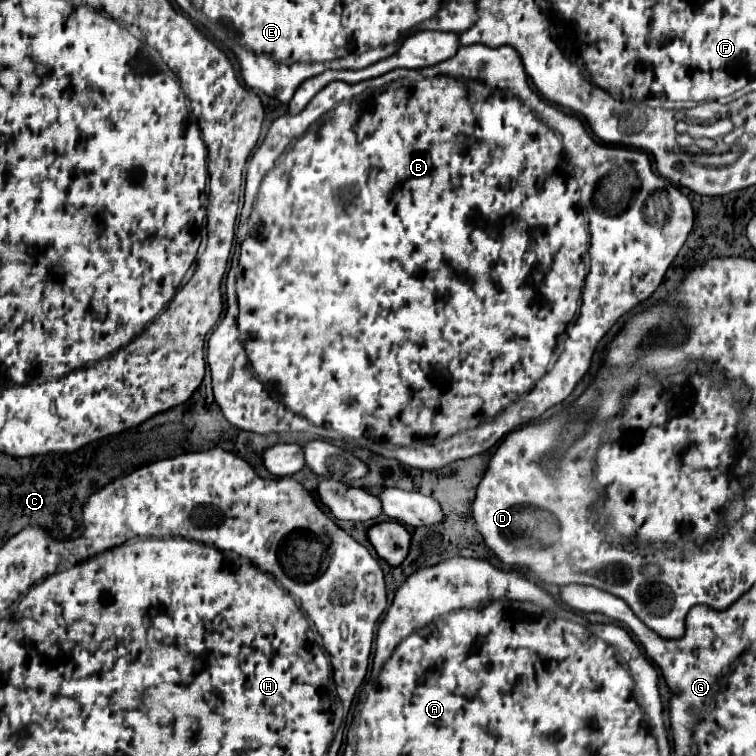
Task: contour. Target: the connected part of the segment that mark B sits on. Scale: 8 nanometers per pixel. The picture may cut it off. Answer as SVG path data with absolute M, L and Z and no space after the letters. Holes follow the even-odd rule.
M472 44L472 46L460 46L456 56L440 62L434 66L434 72L438 74L444 74L444 76L418 76L414 78L408 70L394 70L394 72L388 72L380 78L372 78L372 80L362 80L358 84L346 84L346 82L330 82L326 88L322 88L318 92L318 96L314 96L310 100L310 104L296 116L292 114L286 114L286 116L280 116L272 122L264 142L254 150L254 154L250 158L250 164L248 164L248 172L246 172L246 200L244 200L243 208L240 214L240 220L248 221L248 234L244 238L244 242L240 244L240 270L242 270L242 276L236 284L228 284L226 286L226 314L222 318L222 322L218 324L218 328L212 332L210 340L208 340L208 366L210 366L210 372L212 372L212 384L214 384L214 398L216 398L216 404L222 408L226 420L240 428L240 430L248 430L248 432L256 432L256 434L268 434L268 432L304 432L304 430L314 430L312 424L316 426L326 426L326 428L332 428L336 430L342 438L346 440L358 440L358 442L368 442L370 446L380 442L380 444L386 444L386 446L412 446L412 444L420 444L420 442L434 442L434 440L440 440L436 444L424 444L424 448L402 448L402 452L396 452L396 448L392 448L392 458L396 458L398 462L406 464L406 466L412 466L412 468L420 468L420 470L436 470L436 468L442 468L454 460L460 460L460 458L470 458L470 456L476 456L494 448L496 444L500 444L510 432L514 432L516 428L540 418L548 408L564 402L572 390L576 388L576 384L580 382L580 378L588 372L590 364L592 364L592 356L596 352L596 346L598 342L604 338L604 334L616 324L616 320L626 314L630 308L638 306L642 300L646 300L662 282L668 266L672 264L672 260L676 258L678 250L682 248L682 244L686 242L690 230L692 230L692 224L694 224L694 210L692 210L692 204L690 200L674 186L670 184L668 180L664 180L662 176L654 176L652 172L652 166L650 166L650 156L642 150L626 150L626 148L618 148L618 146L604 146L600 142L594 142L594 138L588 134L584 122L576 116L570 116L570 114L564 114L562 110L558 110L556 106L548 104L546 100L538 98L536 92L528 86L528 76L524 72L524 66L522 66L522 60L518 56L518 52L510 46L500 46L500 48L488 48L484 44ZM588 196L592 196L592 208L598 208L600 212L592 212L592 216L588 216L588 208L584 204L588 204ZM236 296L238 296L238 308L240 308L240 314L238 314L238 324L240 324L240 332L236 328ZM266 390L270 392L270 396L276 396L284 406L280 406L278 402L274 402L272 398L268 398Z

